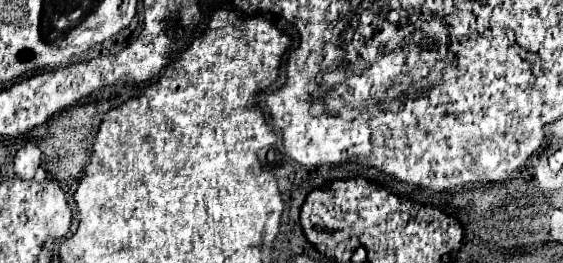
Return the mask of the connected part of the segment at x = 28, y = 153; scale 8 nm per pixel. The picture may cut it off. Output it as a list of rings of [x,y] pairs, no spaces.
[[[32,143],[24,145],[18,153],[18,161],[16,161],[16,175],[22,179],[32,179],[36,169],[40,165],[40,149]]]

